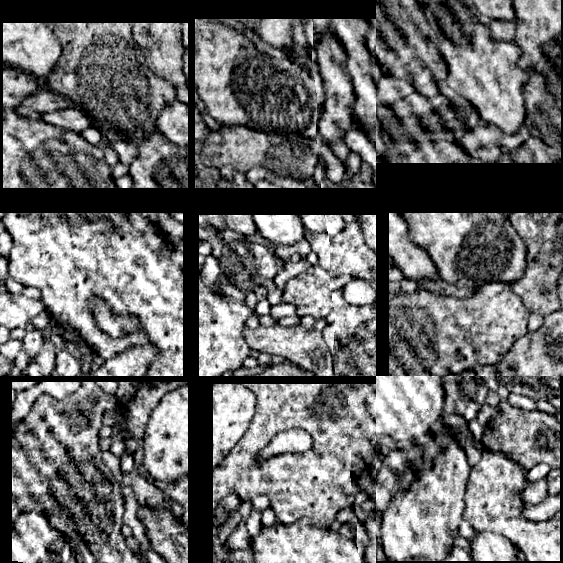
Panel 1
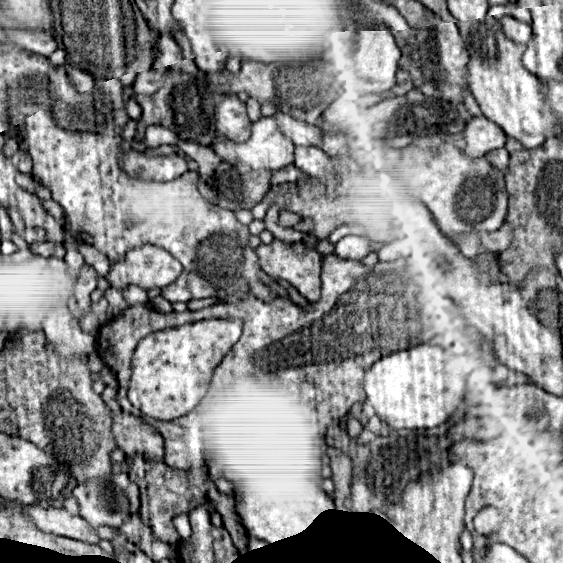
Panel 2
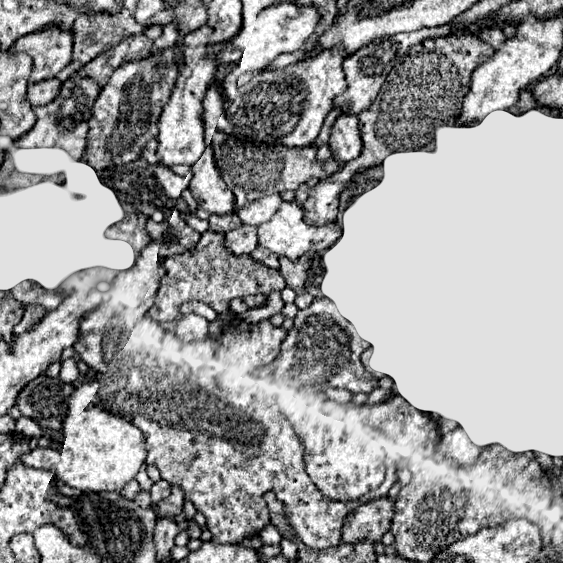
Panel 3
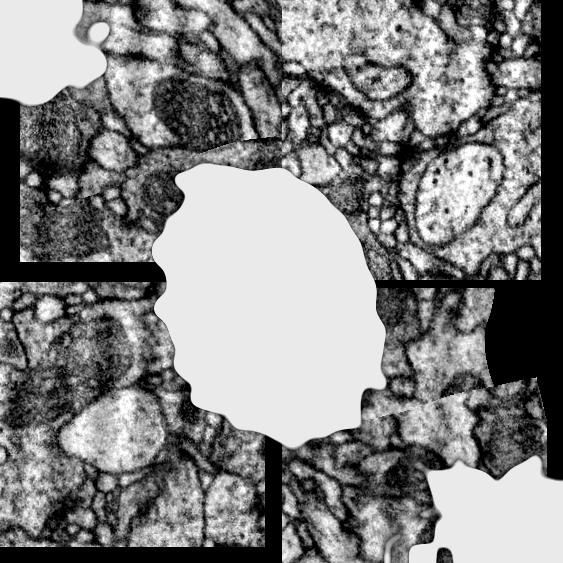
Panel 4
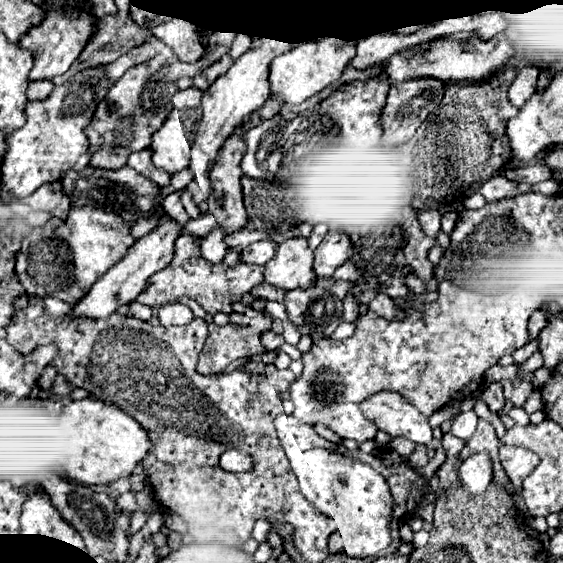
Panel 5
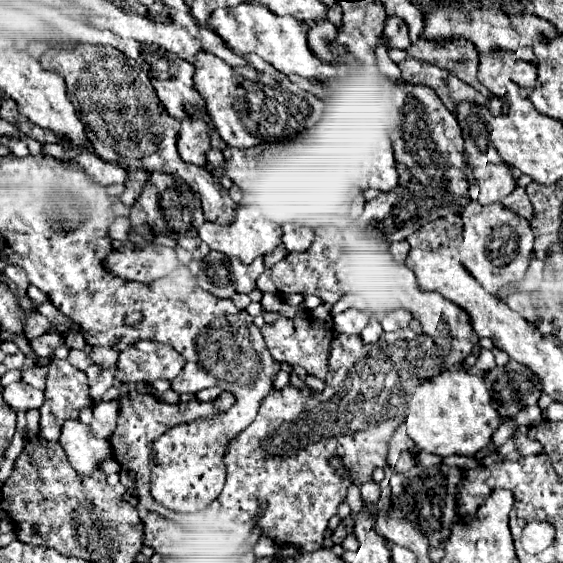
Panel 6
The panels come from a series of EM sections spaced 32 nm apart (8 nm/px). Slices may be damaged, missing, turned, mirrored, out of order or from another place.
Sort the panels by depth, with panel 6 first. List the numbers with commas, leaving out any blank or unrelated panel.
6, 3, 2, 5, 1, 4

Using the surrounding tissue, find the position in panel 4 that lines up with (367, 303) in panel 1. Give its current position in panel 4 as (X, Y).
(56, 316)

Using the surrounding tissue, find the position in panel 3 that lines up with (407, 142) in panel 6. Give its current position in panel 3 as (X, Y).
(144, 121)

